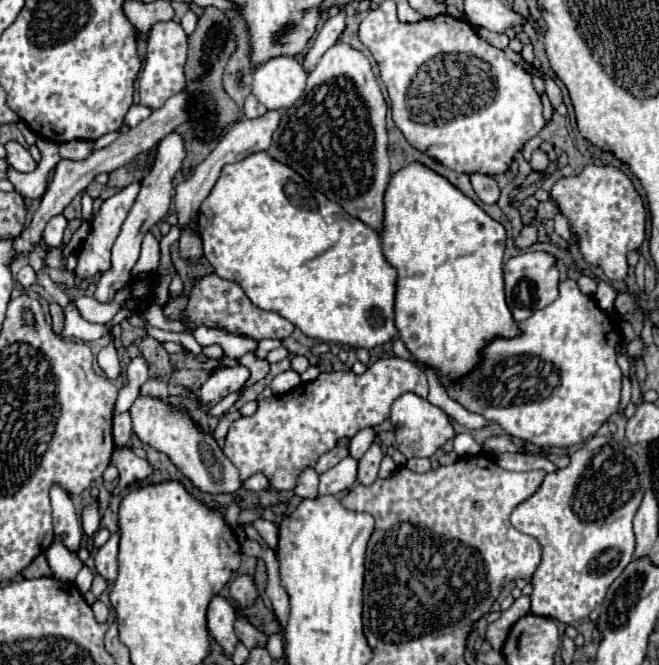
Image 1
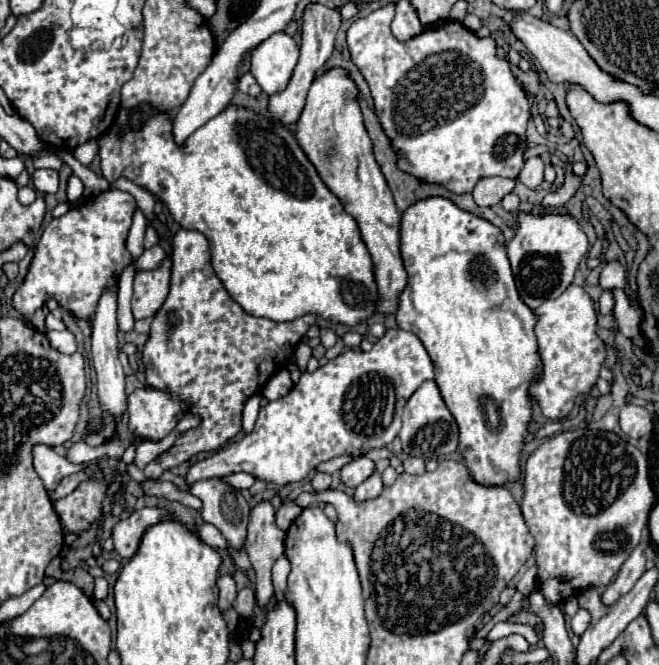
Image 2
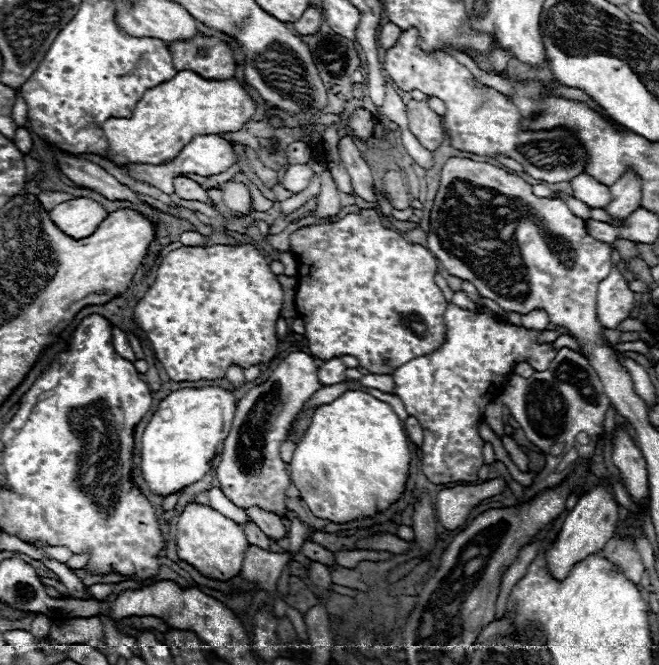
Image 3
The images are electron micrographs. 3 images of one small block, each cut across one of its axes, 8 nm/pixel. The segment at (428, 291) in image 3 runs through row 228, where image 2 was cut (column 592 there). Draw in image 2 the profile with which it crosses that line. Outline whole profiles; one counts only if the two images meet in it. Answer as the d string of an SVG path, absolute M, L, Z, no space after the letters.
M570 284L558 298L546 300L536 314L538 354L542 360L540 378L528 388L532 400L538 402L542 414L550 420L566 420L578 396L590 396L596 386L600 368L606 360L606 346L596 334L596 310L590 294L576 284Z

